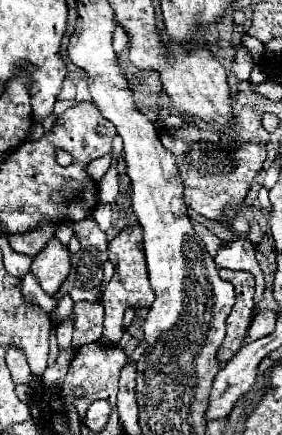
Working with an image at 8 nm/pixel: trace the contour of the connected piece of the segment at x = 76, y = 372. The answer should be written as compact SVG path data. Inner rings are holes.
M91 342L75 350L75 356L69 364L69 372L65 376L65 382L61 386L63 394L71 398L71 404L79 412L79 416L85 416L87 408L91 406L91 400L105 398L111 406L115 406L115 394L117 394L117 382L119 382L119 372L127 364L127 354L119 346L105 346L101 342ZM83 390L83 396L77 396L75 392Z

